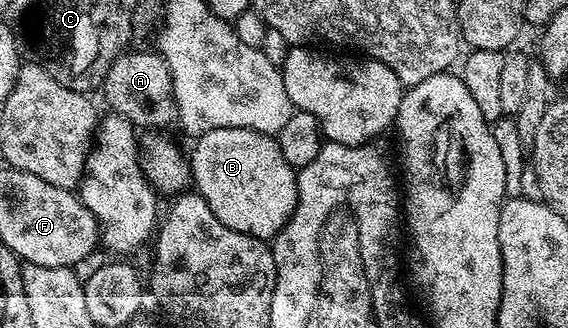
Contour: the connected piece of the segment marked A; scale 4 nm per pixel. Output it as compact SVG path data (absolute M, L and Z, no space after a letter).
M124 51L119 54L103 76L101 92L103 101L110 112L116 117L123 117L130 125L142 127L144 130L155 131L159 125L167 125L176 120L175 99L171 96L171 76L167 64L162 57L154 52L131 53Z

